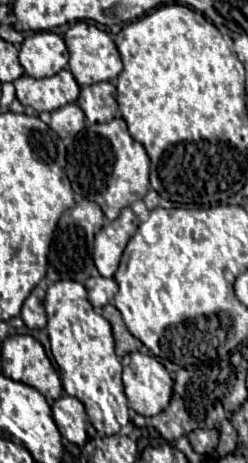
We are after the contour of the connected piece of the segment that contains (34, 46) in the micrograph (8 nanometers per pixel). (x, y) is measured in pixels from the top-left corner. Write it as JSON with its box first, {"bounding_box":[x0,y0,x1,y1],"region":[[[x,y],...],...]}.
{"bounding_box":[20,31,68,77],"region":[[[40,31],[24,39],[20,47],[20,65],[34,77],[52,77],[68,65],[68,49],[64,41],[50,31]]]}

